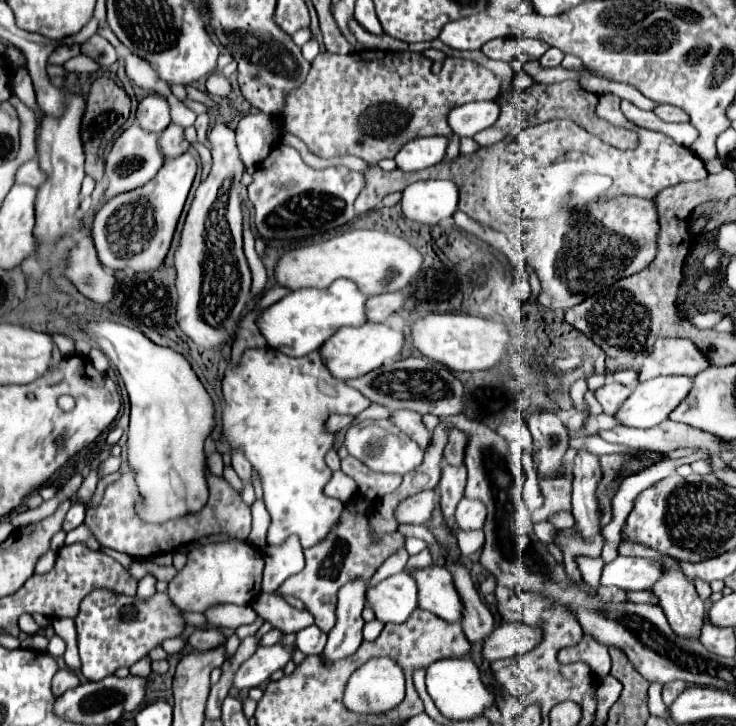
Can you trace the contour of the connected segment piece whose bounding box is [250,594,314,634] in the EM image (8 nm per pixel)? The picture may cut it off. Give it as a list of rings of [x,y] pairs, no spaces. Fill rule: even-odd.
[[[260,594],[252,604],[250,604],[264,620],[272,622],[274,628],[282,630],[284,634],[288,632],[298,632],[306,626],[314,624],[314,616],[304,608],[298,610],[278,598],[276,594]]]

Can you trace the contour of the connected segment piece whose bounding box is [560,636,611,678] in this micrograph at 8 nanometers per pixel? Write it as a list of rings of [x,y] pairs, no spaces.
[[[584,636],[584,642],[580,642],[580,646],[576,646],[576,650],[562,650],[560,660],[562,662],[586,662],[598,678],[609,674],[611,669],[608,648],[598,642],[592,642],[586,636]]]

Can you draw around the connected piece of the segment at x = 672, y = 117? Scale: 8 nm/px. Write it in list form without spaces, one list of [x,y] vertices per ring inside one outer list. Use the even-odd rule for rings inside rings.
[[[664,104],[664,106],[656,106],[654,112],[656,112],[658,118],[662,118],[664,122],[686,122],[686,120],[688,120],[688,116],[684,116],[680,108],[676,108],[676,106],[668,106],[668,104]]]

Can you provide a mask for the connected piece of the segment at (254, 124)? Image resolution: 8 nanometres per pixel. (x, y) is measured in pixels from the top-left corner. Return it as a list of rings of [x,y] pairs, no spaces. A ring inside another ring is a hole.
[[[256,112],[246,114],[236,128],[236,143],[242,162],[248,170],[254,170],[272,150],[276,134],[276,116]]]

